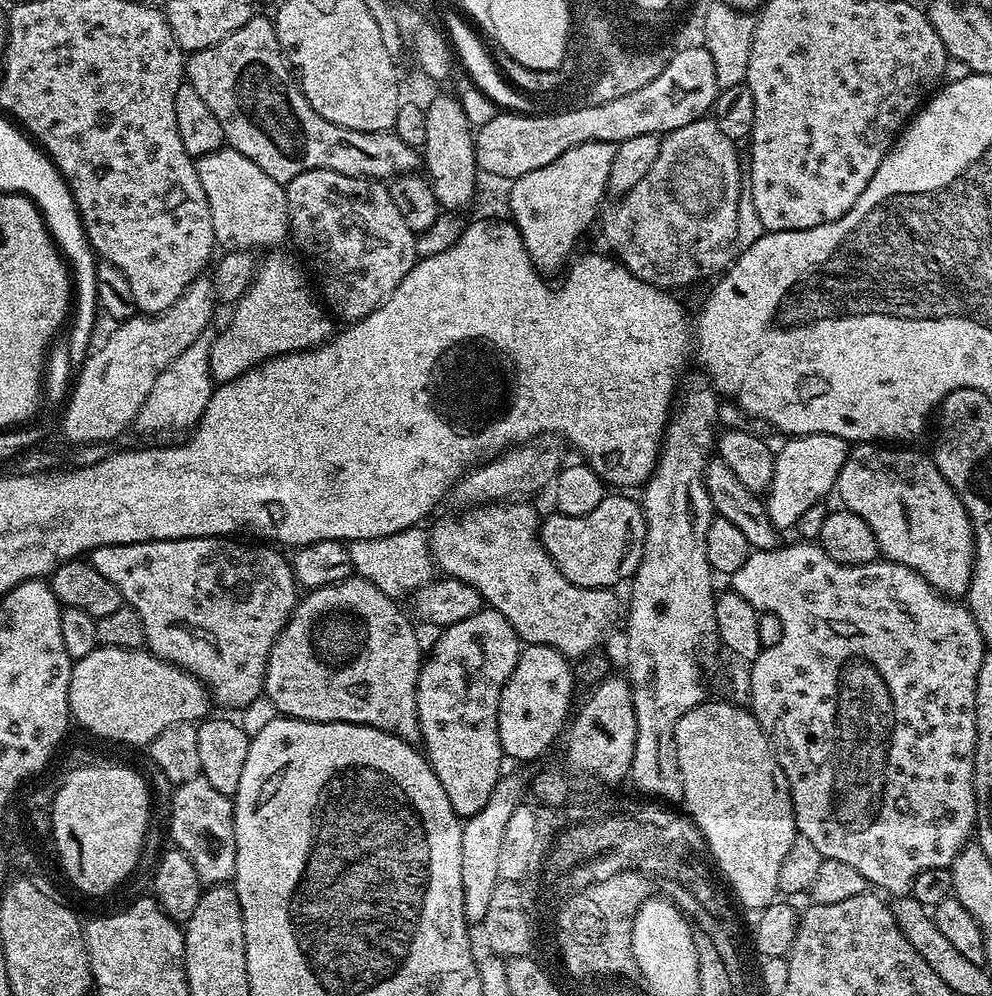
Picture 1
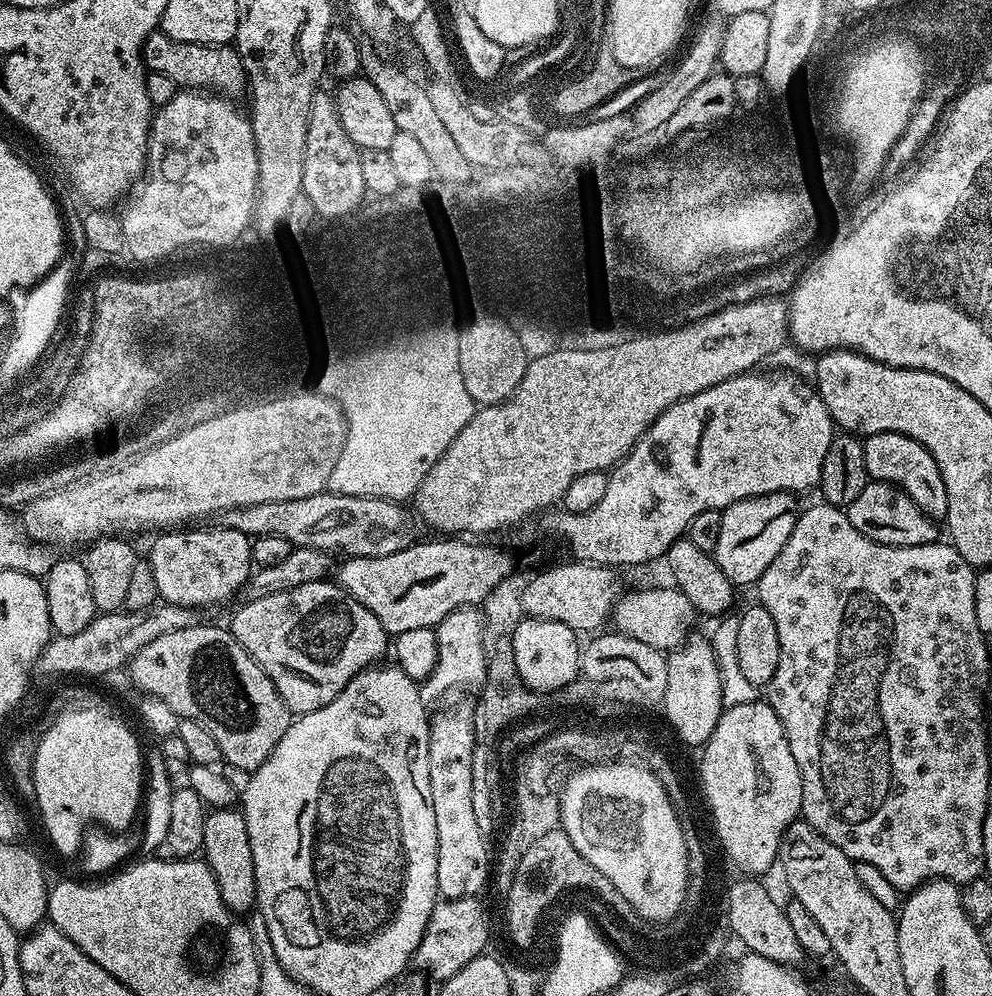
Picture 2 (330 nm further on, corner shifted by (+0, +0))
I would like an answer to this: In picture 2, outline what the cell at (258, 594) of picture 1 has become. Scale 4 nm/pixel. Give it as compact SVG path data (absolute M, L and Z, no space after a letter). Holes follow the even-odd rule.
M215 526L216 528L196 528L193 532L184 532L188 530L168 530L160 536L152 544L152 549L146 552L146 558L150 562L150 570L154 570L154 579L158 582L158 594L160 600L166 604L177 604L183 608L195 608L197 610L205 610L211 604L224 604L231 596L235 597L240 591L240 587L248 581L248 577L252 575L254 571L254 565L252 562L252 540L246 535L242 534L238 530L233 528L226 528L223 526Z

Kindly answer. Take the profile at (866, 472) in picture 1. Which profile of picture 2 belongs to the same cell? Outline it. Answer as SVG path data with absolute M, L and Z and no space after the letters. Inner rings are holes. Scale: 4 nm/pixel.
M879 432L873 436L863 437L866 454L866 470L872 480L886 480L895 484L911 500L922 514L932 520L943 521L948 514L948 495L946 482L942 482L942 474L931 456L914 438L903 436L897 432Z

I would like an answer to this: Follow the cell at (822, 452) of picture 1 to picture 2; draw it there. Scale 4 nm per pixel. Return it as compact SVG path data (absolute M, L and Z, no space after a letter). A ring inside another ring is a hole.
M771 492L739 500L721 511L722 526L714 555L733 586L755 585L762 578L766 566L778 558L778 550L786 546L786 538L790 538L796 525L796 500L797 497L790 492Z

